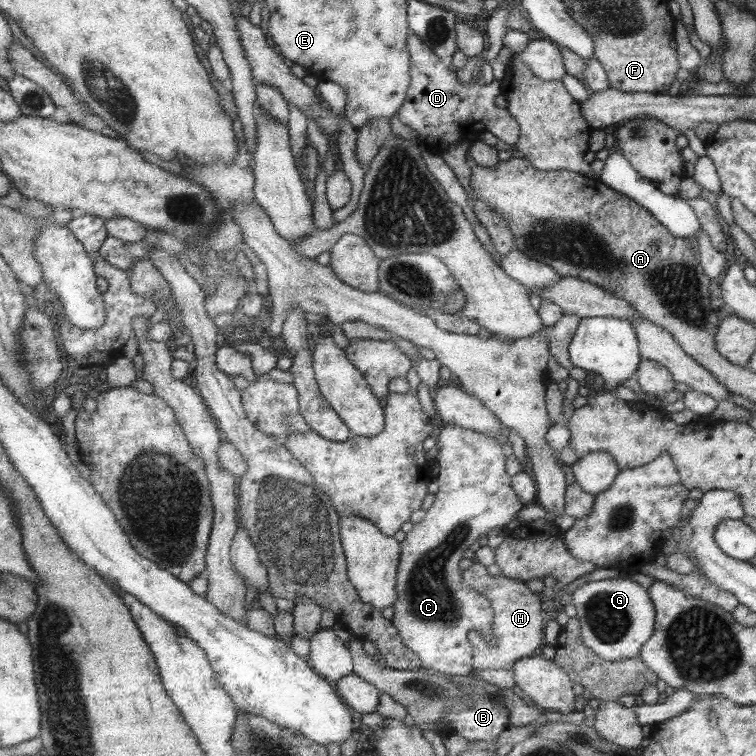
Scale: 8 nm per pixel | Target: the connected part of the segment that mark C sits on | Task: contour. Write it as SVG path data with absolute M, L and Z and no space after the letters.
M452 425L443 426L433 451L438 490L434 494L431 506L419 522L405 533L400 543L400 562L396 573L397 601L393 604L394 615L392 626L397 630L401 641L420 659L420 666L431 671L451 674L453 676L469 675L472 668L472 645L468 640L468 632L476 631L483 641L494 644L491 634L494 617L487 598L468 589L461 582L459 566L457 566L463 550L474 542L481 534L487 534L492 528L504 527L515 518L515 513L523 504L513 489L509 489L509 476L503 470L503 452L495 438Z

